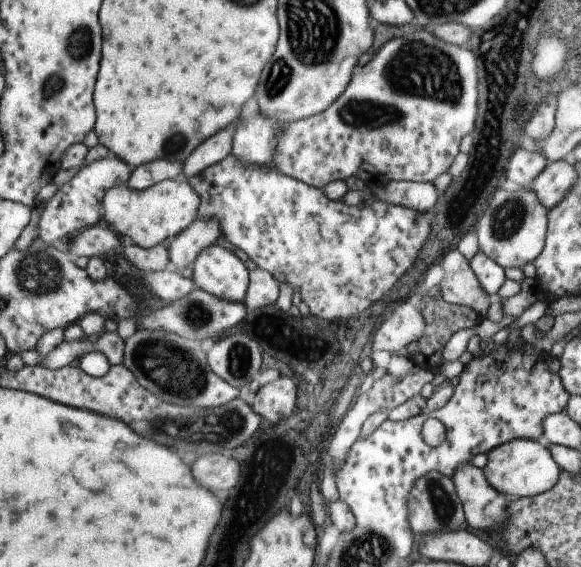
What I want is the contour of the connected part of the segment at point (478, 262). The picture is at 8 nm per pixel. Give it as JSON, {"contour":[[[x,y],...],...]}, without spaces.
{"contour":[[[477,251],[468,260],[468,263],[478,283],[484,288],[489,302],[493,302],[493,299],[499,300],[496,292],[498,286],[501,286],[501,283],[505,280],[503,268],[481,251]]]}

